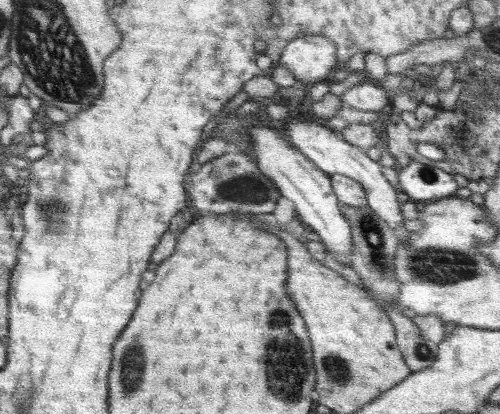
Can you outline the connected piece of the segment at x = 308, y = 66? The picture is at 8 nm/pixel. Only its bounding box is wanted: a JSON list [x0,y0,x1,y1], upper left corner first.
[279,35,338,84]

